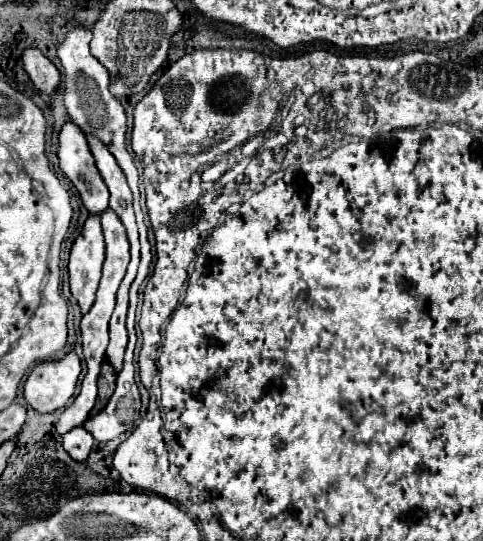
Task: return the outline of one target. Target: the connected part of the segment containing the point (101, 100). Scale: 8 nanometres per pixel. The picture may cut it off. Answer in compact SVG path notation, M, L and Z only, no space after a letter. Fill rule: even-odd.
M84 26L72 28L66 36L66 40L62 44L58 44L58 58L66 70L66 82L64 82L64 102L68 108L68 114L72 118L72 122L88 136L98 138L102 144L106 144L106 148L112 152L112 156L116 158L118 166L122 168L128 186L134 194L134 210L136 210L136 222L138 222L138 230L140 230L140 268L138 268L138 276L132 282L130 288L130 308L132 312L136 312L136 304L138 304L138 288L142 284L142 280L148 276L148 268L152 262L152 254L150 254L150 242L146 238L146 226L142 220L142 210L140 210L140 190L138 190L138 170L134 166L134 160L130 156L130 152L126 150L126 112L122 108L122 104L118 100L112 98L110 90L108 90L108 70L90 54L90 40L92 40L92 32L86 30Z

